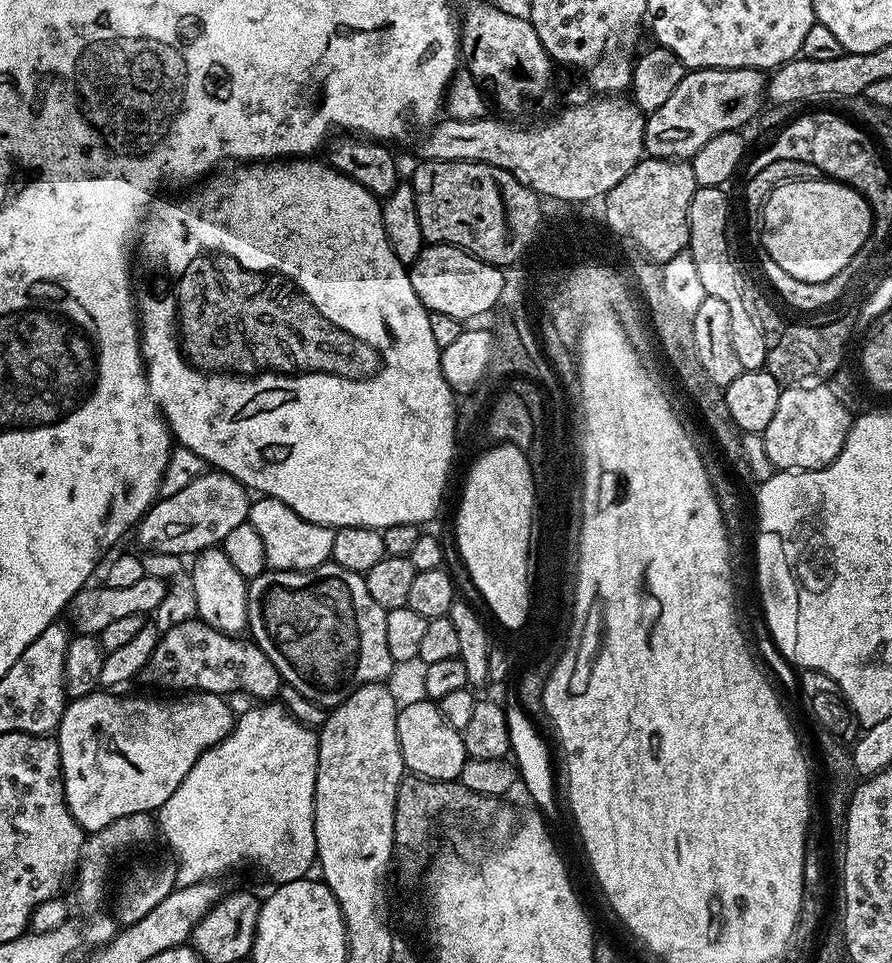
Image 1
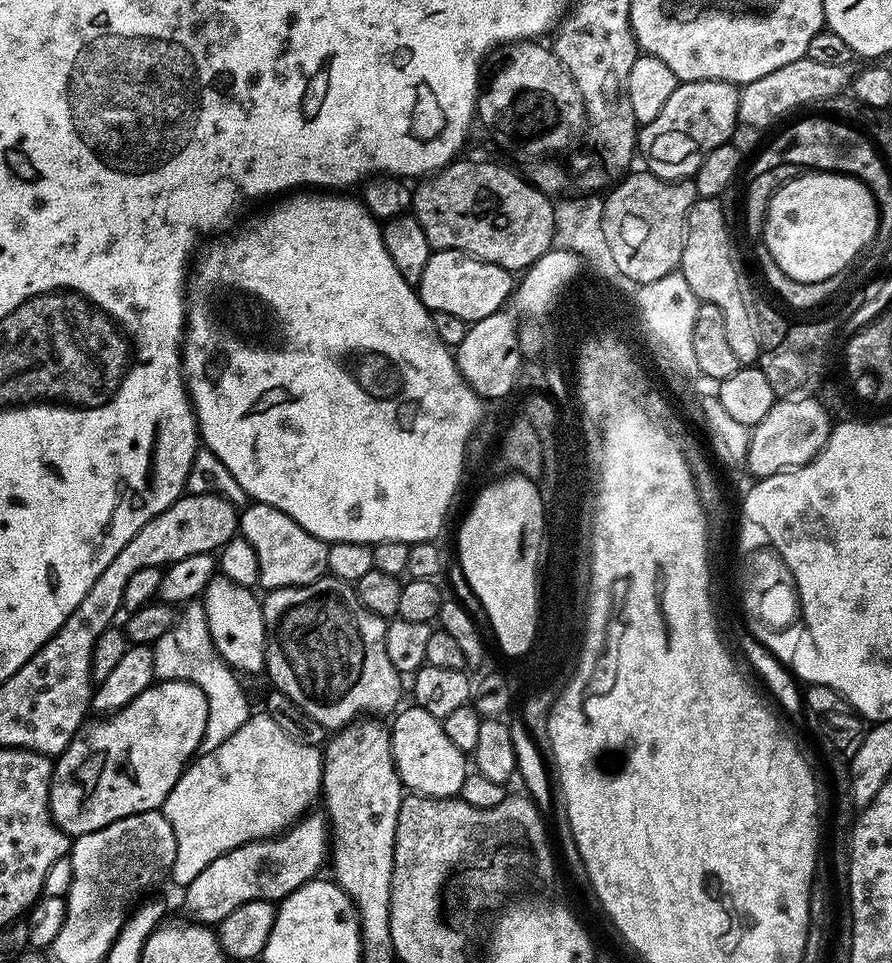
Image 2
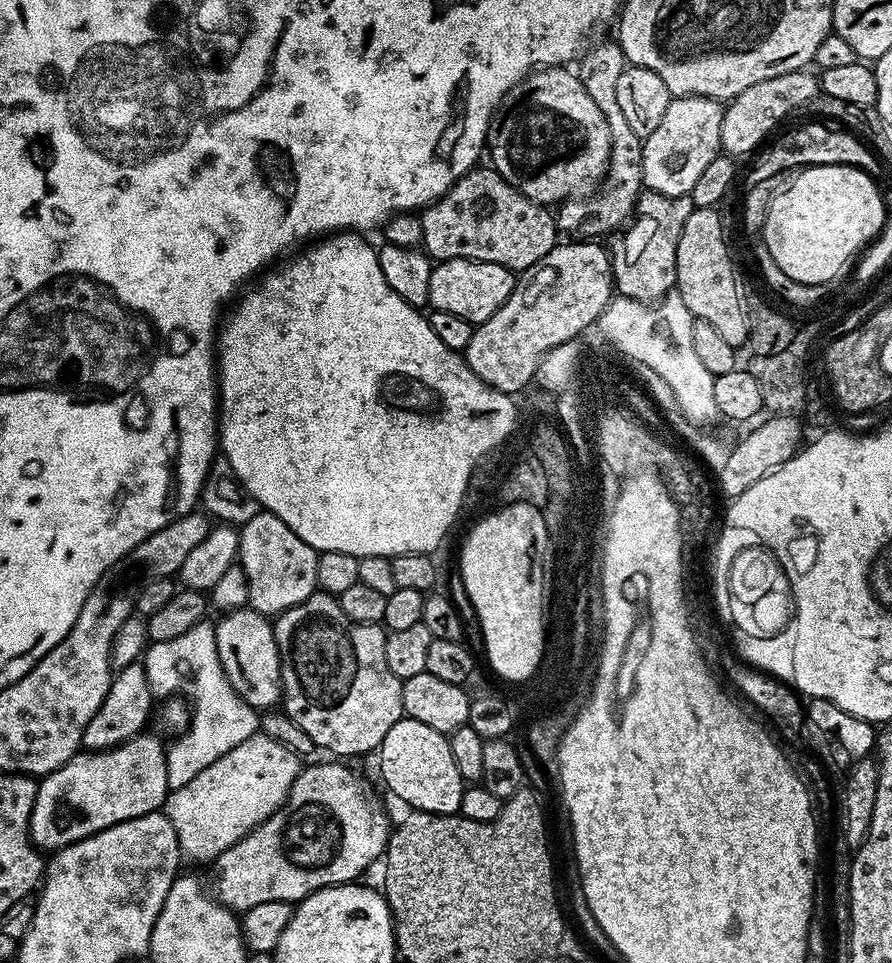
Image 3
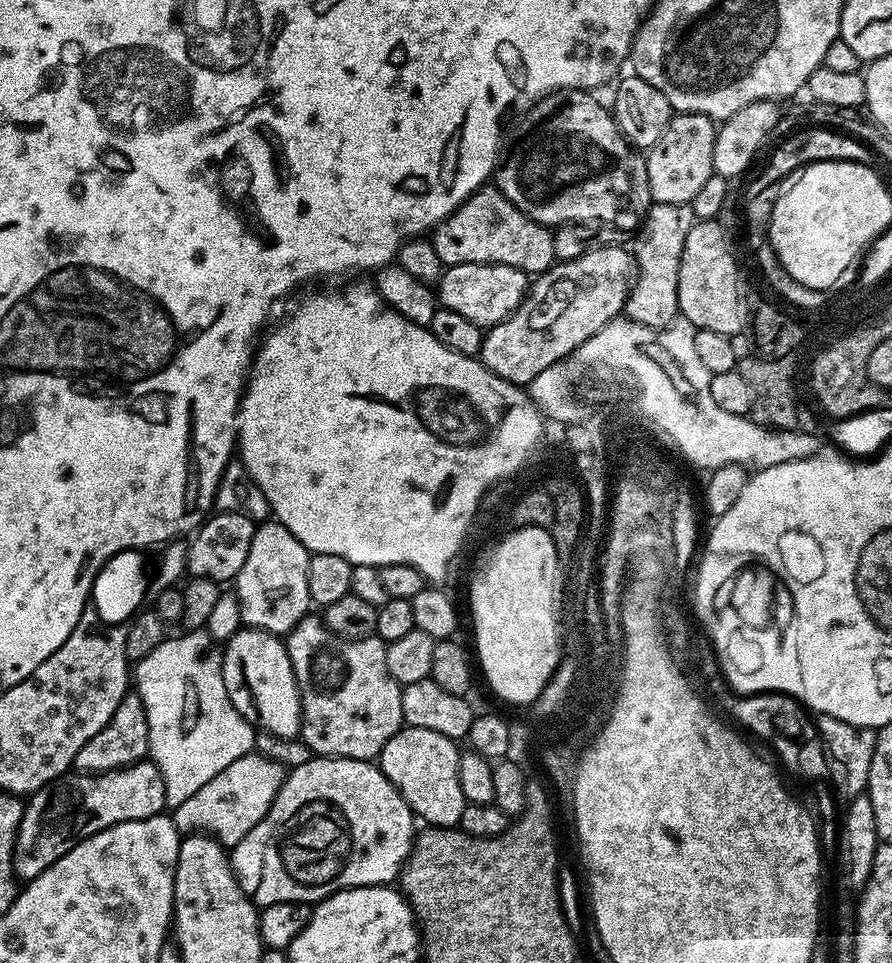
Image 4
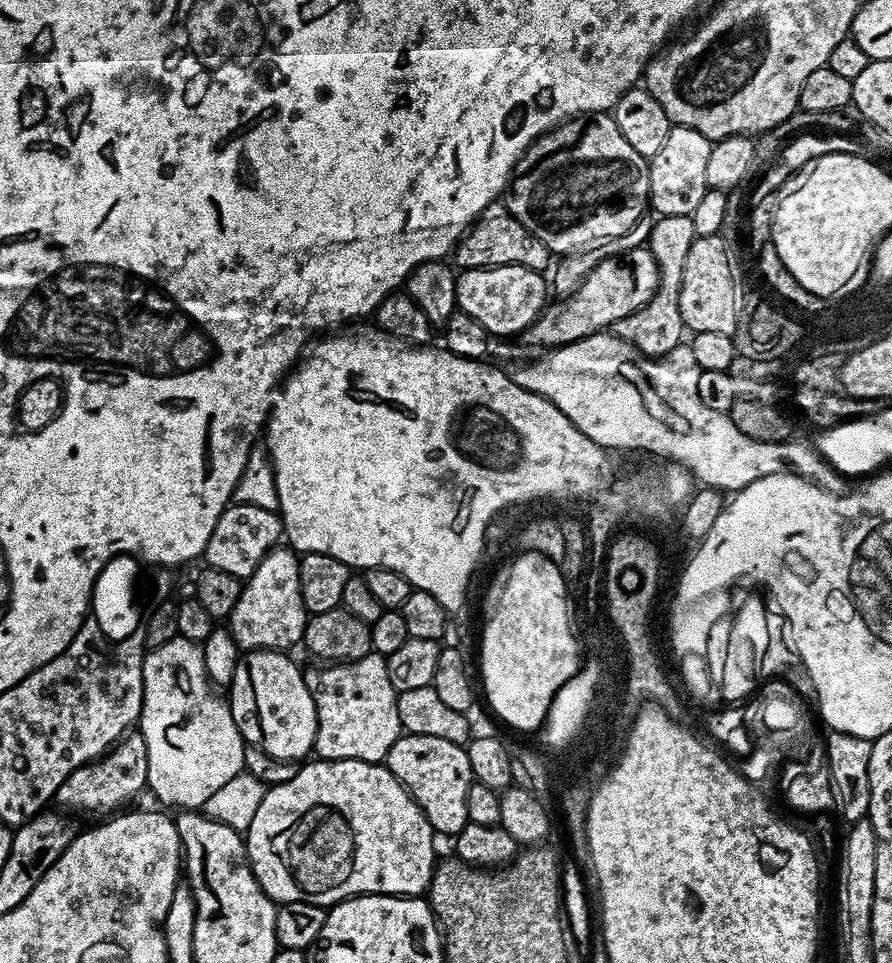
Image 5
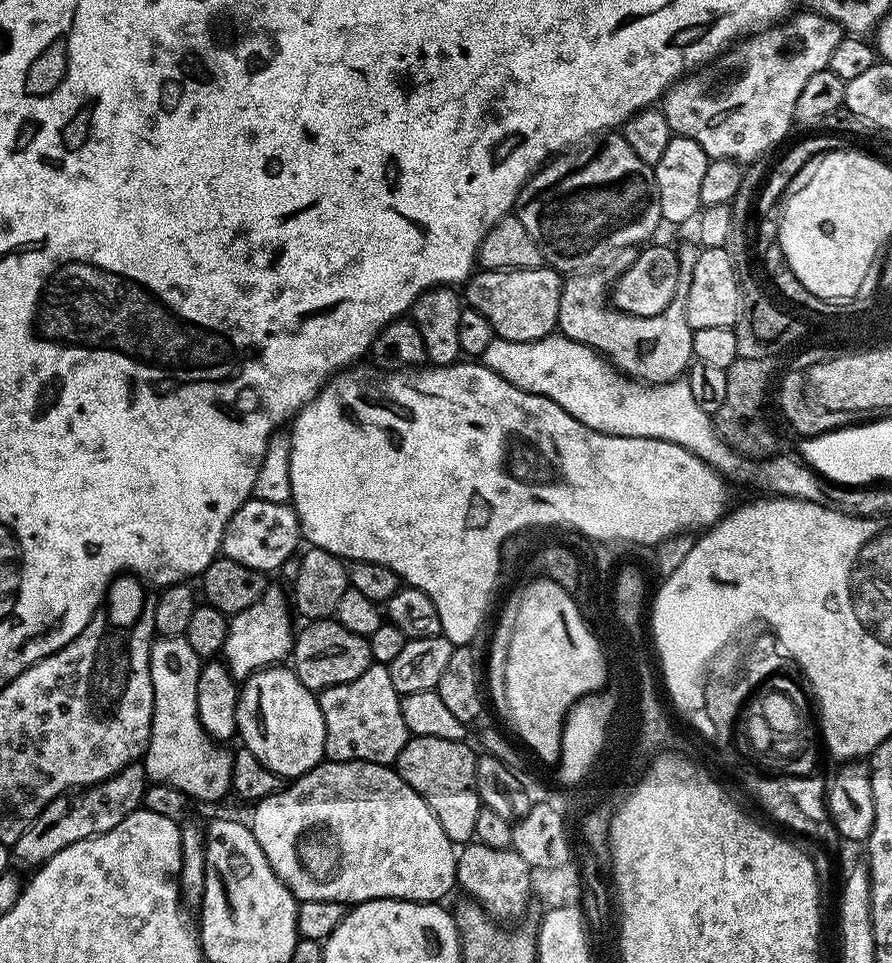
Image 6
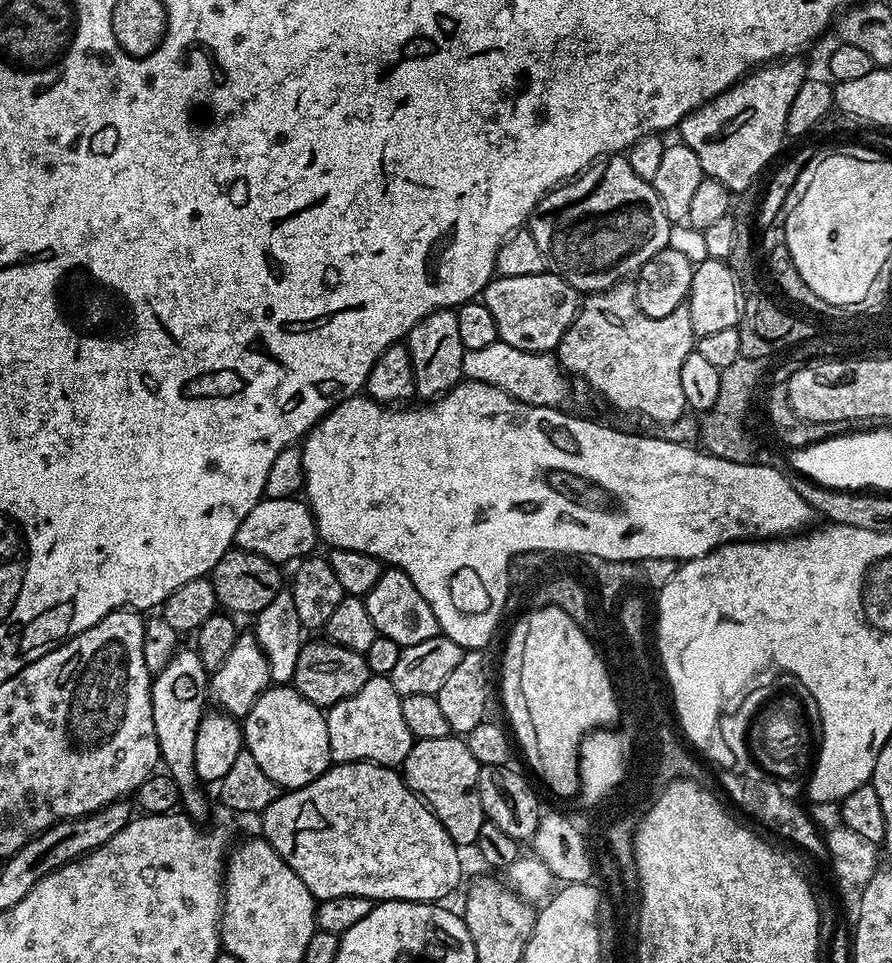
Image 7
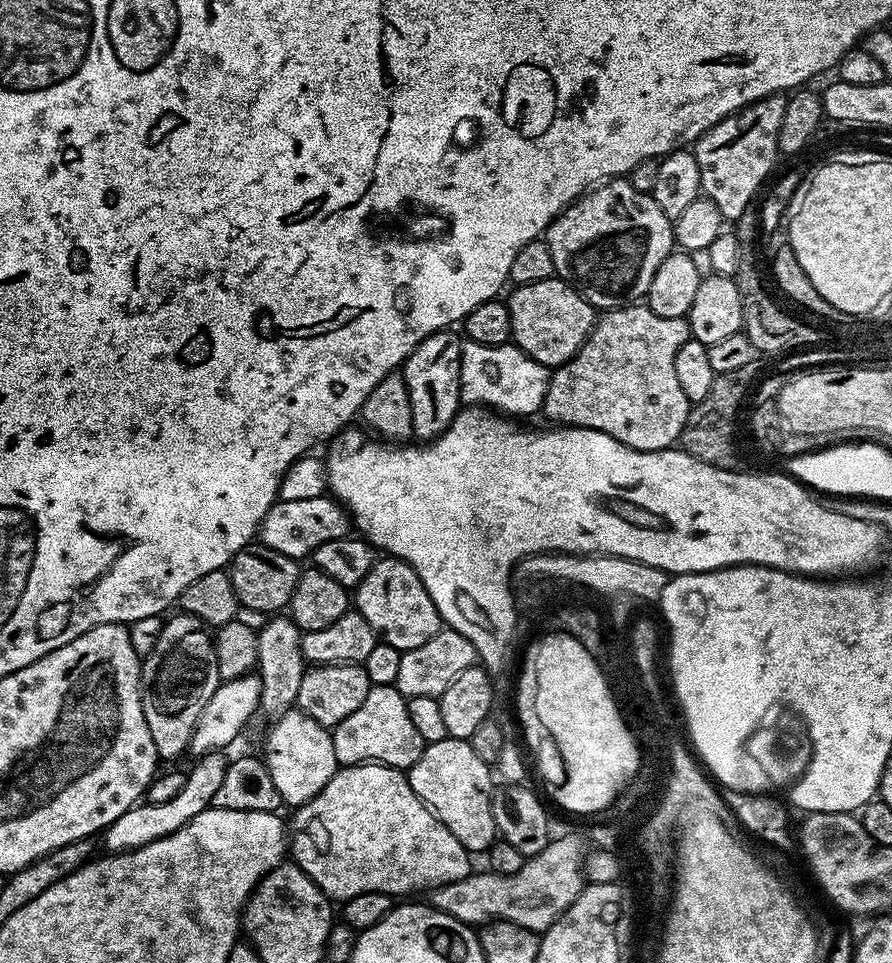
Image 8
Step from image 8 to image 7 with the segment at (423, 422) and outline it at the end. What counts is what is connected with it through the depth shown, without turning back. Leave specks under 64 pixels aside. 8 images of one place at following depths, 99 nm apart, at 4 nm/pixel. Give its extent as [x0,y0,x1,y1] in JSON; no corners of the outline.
[406,308,465,402]

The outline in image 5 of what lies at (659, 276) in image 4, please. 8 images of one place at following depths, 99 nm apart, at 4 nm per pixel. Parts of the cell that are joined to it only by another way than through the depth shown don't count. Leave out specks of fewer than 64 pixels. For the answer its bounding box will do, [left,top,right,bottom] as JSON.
[614,216,697,358]

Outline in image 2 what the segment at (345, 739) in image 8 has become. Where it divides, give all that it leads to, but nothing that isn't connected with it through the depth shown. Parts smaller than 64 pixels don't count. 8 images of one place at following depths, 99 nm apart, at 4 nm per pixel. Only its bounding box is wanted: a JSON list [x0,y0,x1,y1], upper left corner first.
[260,574,402,730]

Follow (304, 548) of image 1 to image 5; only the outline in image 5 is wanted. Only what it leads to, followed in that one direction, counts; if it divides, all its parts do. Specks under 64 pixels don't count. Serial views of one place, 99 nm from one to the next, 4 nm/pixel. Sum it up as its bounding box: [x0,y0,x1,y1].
[226,546,309,652]

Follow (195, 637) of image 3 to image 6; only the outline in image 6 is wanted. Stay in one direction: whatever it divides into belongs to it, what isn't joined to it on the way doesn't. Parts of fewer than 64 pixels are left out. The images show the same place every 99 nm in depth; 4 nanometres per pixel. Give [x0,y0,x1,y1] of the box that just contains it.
[142,636,233,801]

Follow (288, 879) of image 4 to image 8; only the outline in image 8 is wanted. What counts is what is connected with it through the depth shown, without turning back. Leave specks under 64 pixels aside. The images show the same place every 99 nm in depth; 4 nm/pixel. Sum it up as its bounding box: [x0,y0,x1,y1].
[286,764,474,902]

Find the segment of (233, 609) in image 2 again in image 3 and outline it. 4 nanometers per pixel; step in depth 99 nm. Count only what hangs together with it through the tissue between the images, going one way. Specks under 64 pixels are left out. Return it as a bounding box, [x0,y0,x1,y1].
[215,607,282,710]

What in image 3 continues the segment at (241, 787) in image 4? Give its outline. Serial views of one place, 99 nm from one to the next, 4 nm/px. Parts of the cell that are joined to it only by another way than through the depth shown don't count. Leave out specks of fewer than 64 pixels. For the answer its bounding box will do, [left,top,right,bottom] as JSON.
[162,734,301,864]

